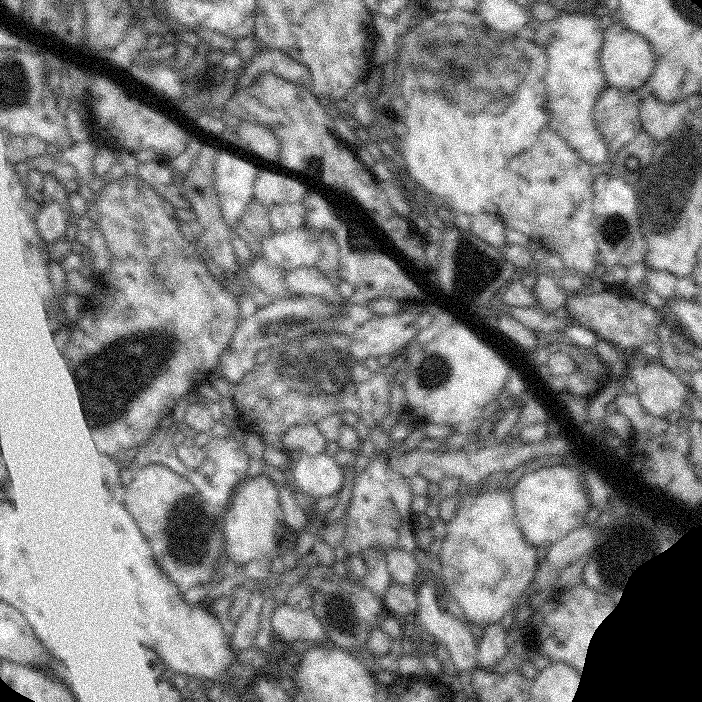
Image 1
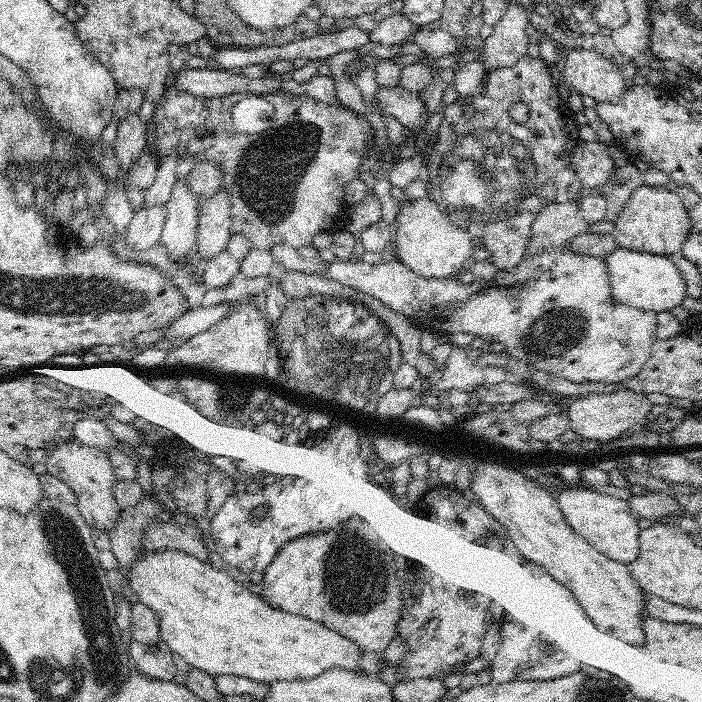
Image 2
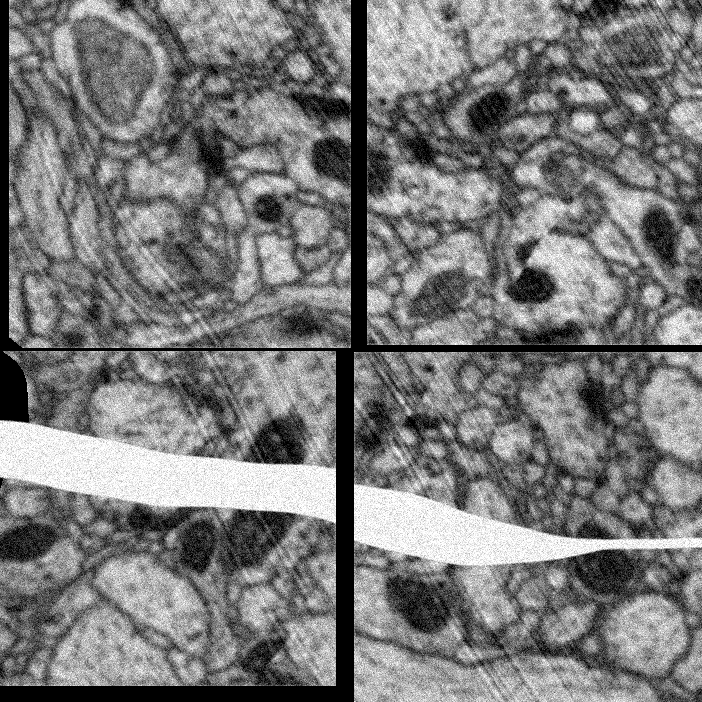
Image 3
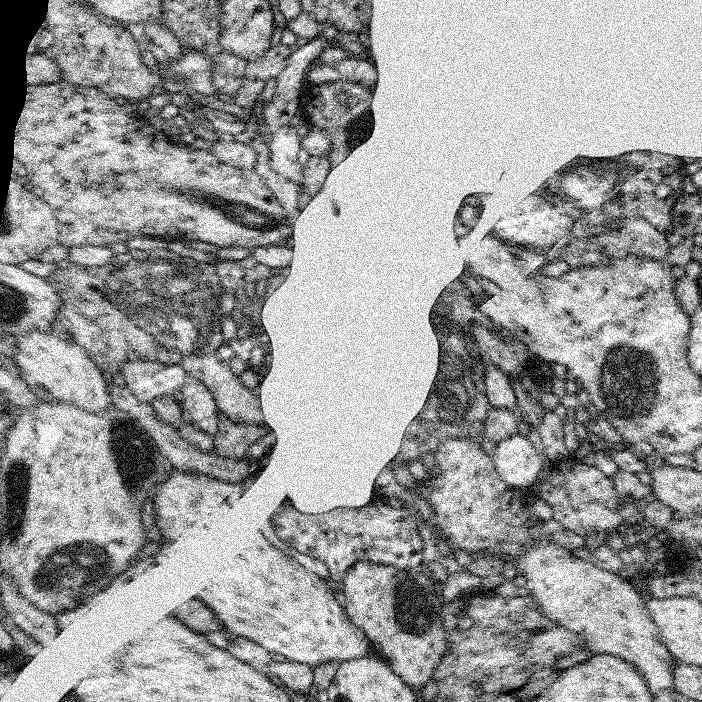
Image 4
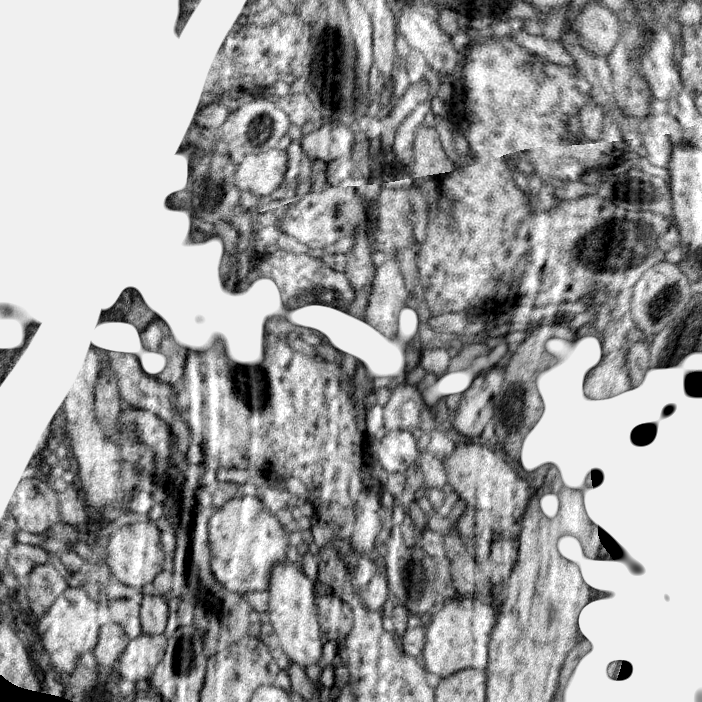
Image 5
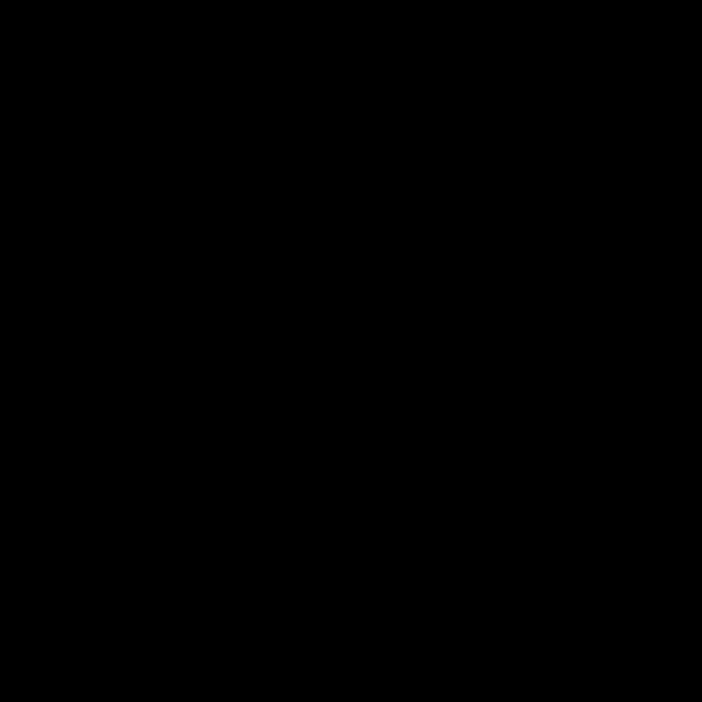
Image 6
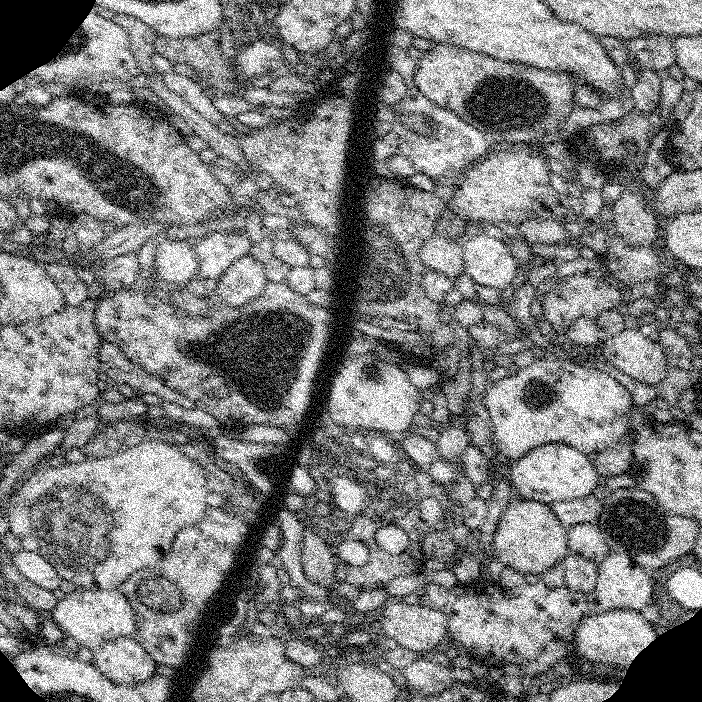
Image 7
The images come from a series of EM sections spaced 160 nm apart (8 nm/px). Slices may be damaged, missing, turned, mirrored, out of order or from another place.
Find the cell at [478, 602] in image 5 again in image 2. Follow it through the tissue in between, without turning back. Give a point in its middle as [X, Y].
[606, 523]

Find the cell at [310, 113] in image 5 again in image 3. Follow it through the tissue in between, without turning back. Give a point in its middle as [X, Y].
[232, 215]

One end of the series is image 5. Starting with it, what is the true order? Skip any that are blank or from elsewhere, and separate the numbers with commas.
5, 3, 1, 7, 2, 4

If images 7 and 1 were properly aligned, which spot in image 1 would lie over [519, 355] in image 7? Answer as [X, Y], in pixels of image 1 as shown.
[420, 519]

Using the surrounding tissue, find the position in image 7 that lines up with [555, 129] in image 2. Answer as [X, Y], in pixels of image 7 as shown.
[405, 553]

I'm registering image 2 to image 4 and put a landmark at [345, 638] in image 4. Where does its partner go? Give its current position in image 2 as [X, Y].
[265, 643]

